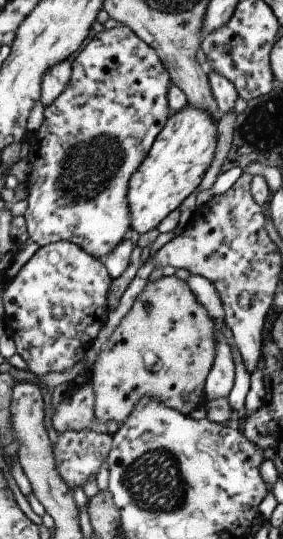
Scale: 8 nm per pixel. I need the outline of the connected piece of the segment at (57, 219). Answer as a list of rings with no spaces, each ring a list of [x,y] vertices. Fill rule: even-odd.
[[[124,25],[96,33],[92,40],[76,54],[76,58],[71,62],[71,73],[68,84],[50,104],[47,104],[43,108],[43,119],[36,130],[36,136],[34,136],[38,140],[38,144],[36,144],[38,156],[30,156],[30,152],[27,152],[25,159],[30,162],[31,169],[28,178],[24,181],[27,188],[27,197],[25,198],[27,207],[23,213],[23,217],[30,242],[32,241],[41,247],[45,244],[61,240],[70,241],[95,259],[106,256],[109,252],[112,252],[113,248],[116,248],[116,245],[123,239],[127,230],[131,228],[131,214],[129,213],[127,201],[128,179],[138,168],[142,160],[144,160],[148,149],[154,142],[155,136],[160,132],[170,114],[166,98],[169,82],[168,73],[157,57],[155,50],[143,40],[140,40]]]

